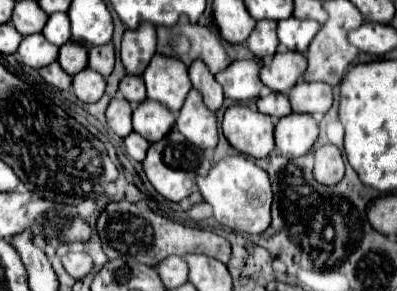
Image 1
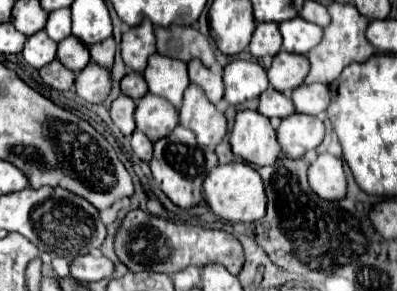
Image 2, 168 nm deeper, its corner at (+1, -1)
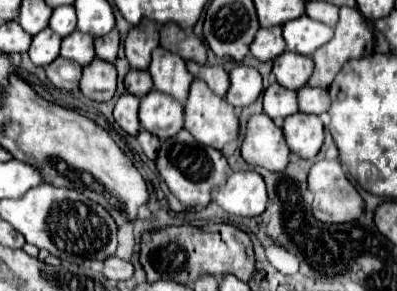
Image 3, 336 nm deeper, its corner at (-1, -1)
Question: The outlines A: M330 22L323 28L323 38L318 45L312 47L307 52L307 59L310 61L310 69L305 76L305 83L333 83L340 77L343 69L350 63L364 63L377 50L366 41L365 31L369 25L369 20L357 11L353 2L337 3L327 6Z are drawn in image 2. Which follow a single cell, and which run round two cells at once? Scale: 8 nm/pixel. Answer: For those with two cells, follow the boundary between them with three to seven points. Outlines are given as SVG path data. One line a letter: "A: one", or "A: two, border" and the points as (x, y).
A: one

